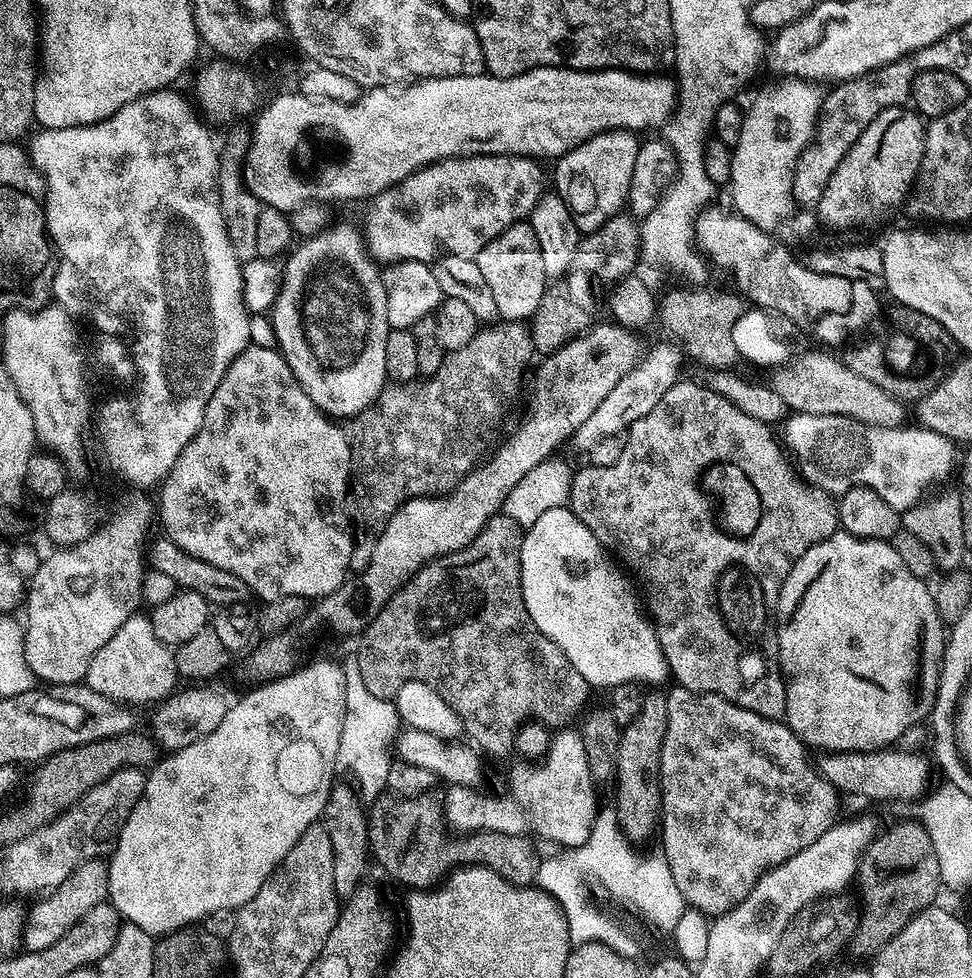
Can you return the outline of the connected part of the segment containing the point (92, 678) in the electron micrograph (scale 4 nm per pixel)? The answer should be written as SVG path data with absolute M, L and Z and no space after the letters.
M137 614L122 622L114 638L110 638L110 642L106 642L106 646L102 646L98 654L94 654L86 683L98 690L98 694L116 700L119 704L155 706L177 691L176 658L169 645L154 638L151 619L147 615Z

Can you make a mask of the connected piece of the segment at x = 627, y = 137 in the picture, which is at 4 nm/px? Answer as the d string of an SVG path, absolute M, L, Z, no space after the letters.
M615 128L609 132L599 132L555 161L554 191L569 208L581 234L598 230L607 220L625 211L630 194L630 178L634 178L634 162L638 159L640 146L637 133L626 128Z

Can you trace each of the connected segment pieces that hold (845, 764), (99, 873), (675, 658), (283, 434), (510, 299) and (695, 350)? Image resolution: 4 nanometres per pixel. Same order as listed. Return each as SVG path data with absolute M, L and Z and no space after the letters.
M896 746L882 748L879 752L829 752L818 760L818 771L839 793L849 792L852 796L865 796L868 800L908 800L915 802L929 791L928 779L934 772L933 765L920 752L902 752Z
M103 859L88 860L62 882L52 892L43 898L37 899L31 909L27 909L27 920L24 926L23 947L30 952L46 950L46 946L54 946L58 938L73 928L94 906L105 903L108 900L108 865Z
M680 378L655 403L654 410L638 418L638 422L634 422L626 429L626 450L622 450L622 455L618 457L618 462L614 462L614 466L585 466L581 472L579 470L573 475L568 504L571 515L588 527L592 539L600 543L601 549L609 553L617 552L632 567L633 574L640 579L640 584L644 587L646 612L656 629L656 637L662 646L671 679L673 681L676 679L675 683L679 687L691 692L721 696L746 710L762 714L762 718L784 720L786 681L783 672L780 671L780 651L776 637L776 603L794 562L798 562L798 558L802 558L802 554L806 554L806 550L810 550L812 544L829 540L836 533L840 528L840 513L832 493L824 492L817 484L809 482L797 471L789 453L782 447L777 433L775 436L772 432L775 431L769 425L746 414L746 410L742 410L734 402L715 392L707 383L700 381L699 384L696 380Z
M257 342L249 343L248 347L242 350L242 354L238 354L238 358L234 358L234 362L230 362L230 366L226 370L226 374L222 378L222 382L218 382L218 386L214 390L214 394L210 398L210 402L204 411L204 421L198 430L198 434L194 434L194 438L182 450L182 454L178 454L178 462L174 462L174 466L169 470L167 476L164 477L162 483L159 485L160 504L158 500L158 524L164 527L163 535L173 544L181 547L186 554L192 555L194 558L202 559L212 566L216 566L221 570L226 570L229 574L234 574L235 577L240 578L242 582L248 587L249 593L253 597L257 596L260 602L267 602L274 598L286 598L287 596L306 596L309 598L323 598L329 596L334 590L338 590L349 579L348 567L352 564L352 532L348 529L348 516L344 513L344 499L349 499L350 496L350 473L352 471L352 448L348 445L347 431L342 427L339 428L335 419L329 418L320 407L315 404L306 394L306 390L302 390L302 386L298 382L298 378L294 378L294 374L290 370L290 366L284 361L283 356L275 347L263 348Z
M528 222L511 224L506 230L502 230L498 238L482 246L474 259L494 294L497 317L508 322L524 322L536 313L544 297L544 289L550 283L550 277L543 270L538 237Z
M700 286L695 290L681 288L661 299L658 304L658 316L673 332L675 339L682 345L687 359L701 364L704 370L726 372L735 369L738 355L731 340L732 324L742 318L746 304L740 296L732 292L707 292L707 287Z

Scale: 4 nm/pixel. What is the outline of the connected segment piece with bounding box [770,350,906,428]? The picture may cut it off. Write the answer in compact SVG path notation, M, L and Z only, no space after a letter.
M825 351L804 352L797 358L796 364L788 362L775 369L776 377L770 380L770 386L793 413L838 414L883 428L899 428L905 423L904 401L886 394L882 386L874 386L874 382L854 374L854 370L847 368L839 355L831 356L831 351Z

